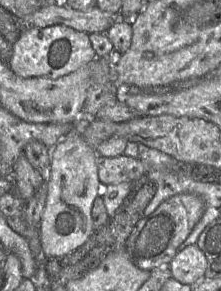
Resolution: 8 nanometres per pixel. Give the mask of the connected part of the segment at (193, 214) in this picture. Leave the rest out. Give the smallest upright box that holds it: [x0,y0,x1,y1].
[125,194,205,271]

